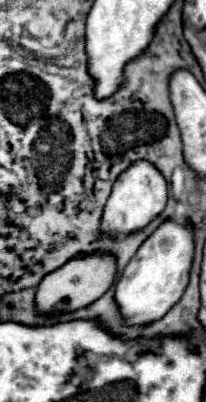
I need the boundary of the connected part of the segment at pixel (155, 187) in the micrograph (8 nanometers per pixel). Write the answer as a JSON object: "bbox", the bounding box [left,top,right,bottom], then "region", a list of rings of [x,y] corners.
{"bbox":[101,160,167,236],"region":[[[147,160],[131,162],[131,166],[123,174],[119,174],[119,178],[115,180],[113,192],[107,200],[105,214],[101,220],[101,230],[111,236],[125,236],[135,230],[141,230],[159,212],[163,212],[165,202],[167,202],[167,182],[165,182],[163,174],[159,174],[159,170],[155,166],[151,166],[151,162],[147,162]]]}

